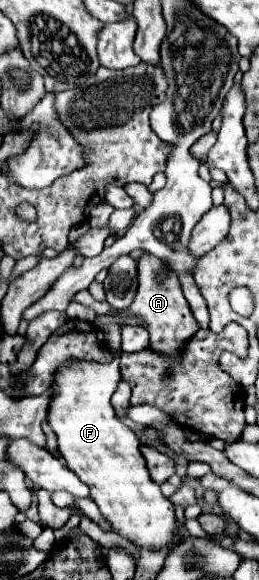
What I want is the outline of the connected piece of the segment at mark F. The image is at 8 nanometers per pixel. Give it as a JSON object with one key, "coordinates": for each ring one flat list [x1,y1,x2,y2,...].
{"coordinates":[[119,357,105,365,95,361,69,361,53,373,47,423,57,435,59,453,67,467,89,485,91,499,99,505,103,517,111,521,113,531,137,547,171,547,181,539,181,535,175,535,173,503,149,479,137,435,117,419,111,407,111,395,119,381]]}

